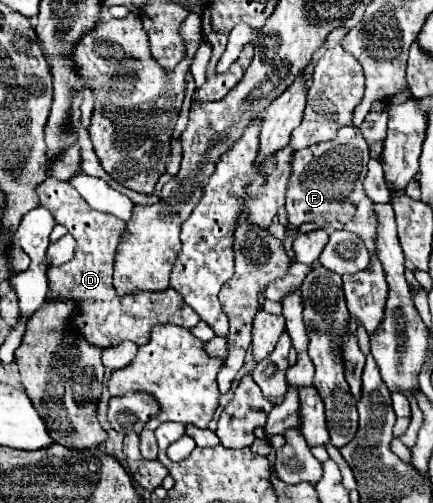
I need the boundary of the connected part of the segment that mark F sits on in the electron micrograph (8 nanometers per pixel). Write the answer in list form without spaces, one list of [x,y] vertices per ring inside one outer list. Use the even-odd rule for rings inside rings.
[[[345,125],[341,133],[329,143],[317,143],[303,151],[297,151],[293,157],[293,173],[289,179],[287,189],[287,215],[289,225],[285,227],[283,245],[287,251],[287,257],[291,263],[295,263],[293,257],[293,241],[299,235],[299,227],[307,221],[315,221],[323,227],[333,229],[347,229],[357,233],[371,255],[375,255],[377,247],[373,237],[377,237],[377,217],[373,217],[373,201],[363,191],[363,179],[367,173],[369,163],[369,145],[365,137],[359,133],[357,127]]]

